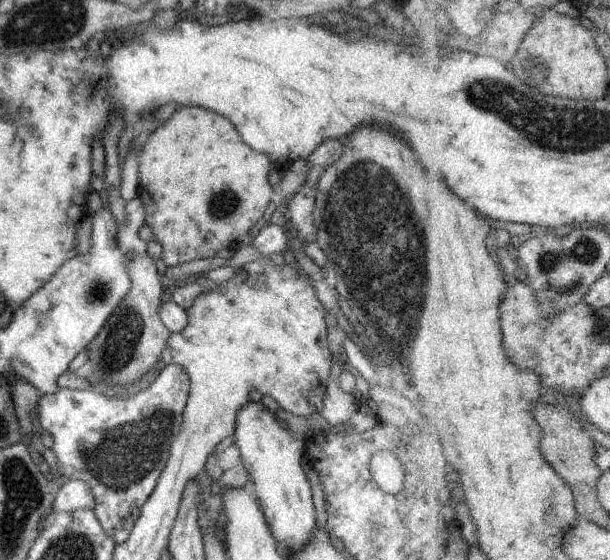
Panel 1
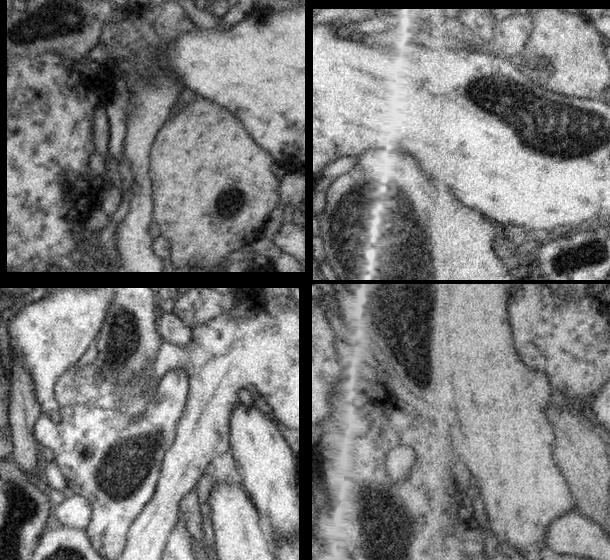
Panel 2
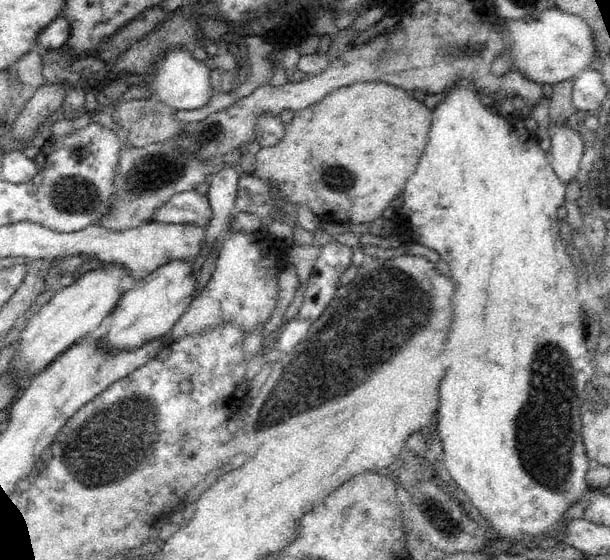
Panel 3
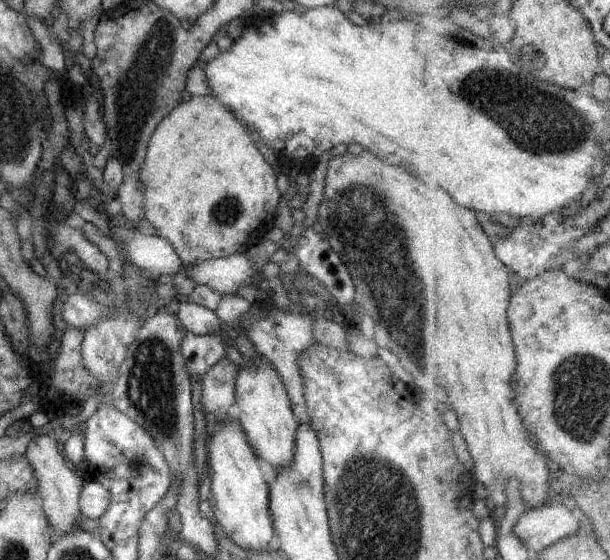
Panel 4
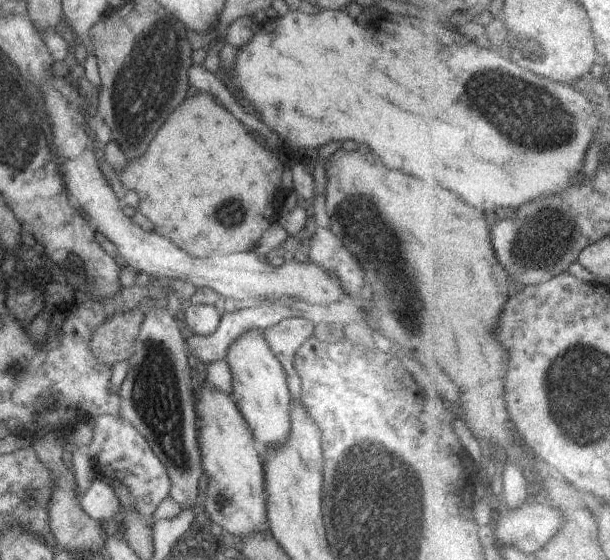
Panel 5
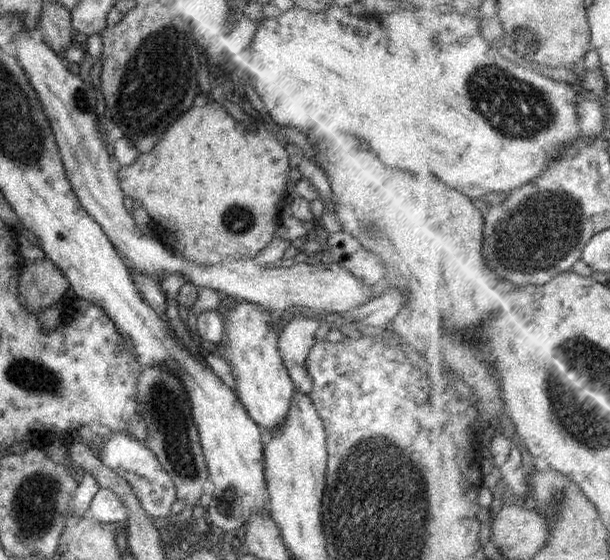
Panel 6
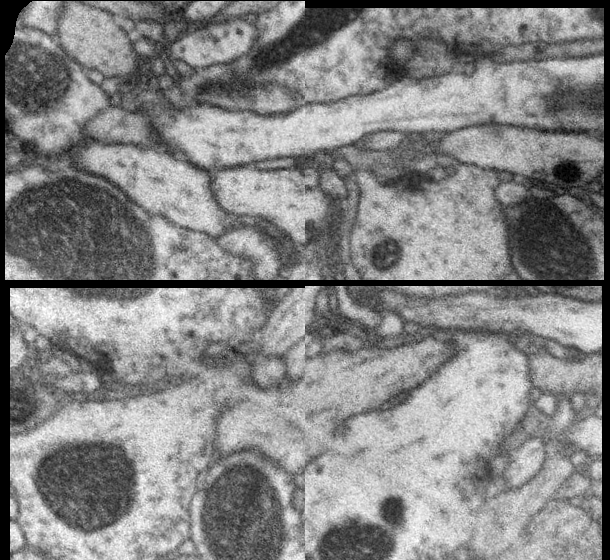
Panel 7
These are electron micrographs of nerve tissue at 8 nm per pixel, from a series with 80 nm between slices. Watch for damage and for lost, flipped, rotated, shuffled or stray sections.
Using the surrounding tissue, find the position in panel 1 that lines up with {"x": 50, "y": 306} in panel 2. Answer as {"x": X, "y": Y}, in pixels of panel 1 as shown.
{"x": 57, "y": 294}

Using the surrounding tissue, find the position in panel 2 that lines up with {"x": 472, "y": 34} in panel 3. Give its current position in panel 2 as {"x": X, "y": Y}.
{"x": 152, "y": 25}

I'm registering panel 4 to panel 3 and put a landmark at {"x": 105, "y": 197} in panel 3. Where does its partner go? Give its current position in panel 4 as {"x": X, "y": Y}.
{"x": 149, "y": 431}

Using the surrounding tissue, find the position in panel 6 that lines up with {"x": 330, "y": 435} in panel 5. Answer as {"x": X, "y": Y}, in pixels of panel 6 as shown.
{"x": 335, "y": 440}

